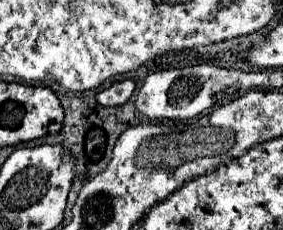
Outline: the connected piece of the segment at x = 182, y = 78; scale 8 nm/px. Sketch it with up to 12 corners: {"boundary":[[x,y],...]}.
{"boundary":[[197,64],[153,72],[137,96],[151,120],[189,120],[265,72]]}

